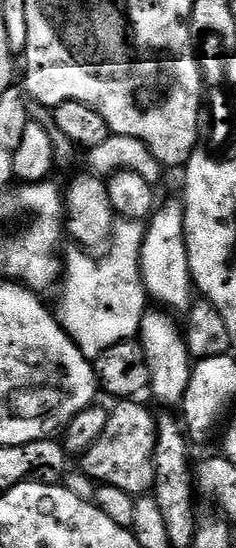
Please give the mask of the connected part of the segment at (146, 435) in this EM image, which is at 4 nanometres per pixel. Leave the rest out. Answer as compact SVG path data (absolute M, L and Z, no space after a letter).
M121 401L109 413L107 429L80 456L79 467L101 485L115 485L123 493L134 497L148 496L153 490L155 481L155 441L157 440L157 420L154 412L149 412L141 401Z

